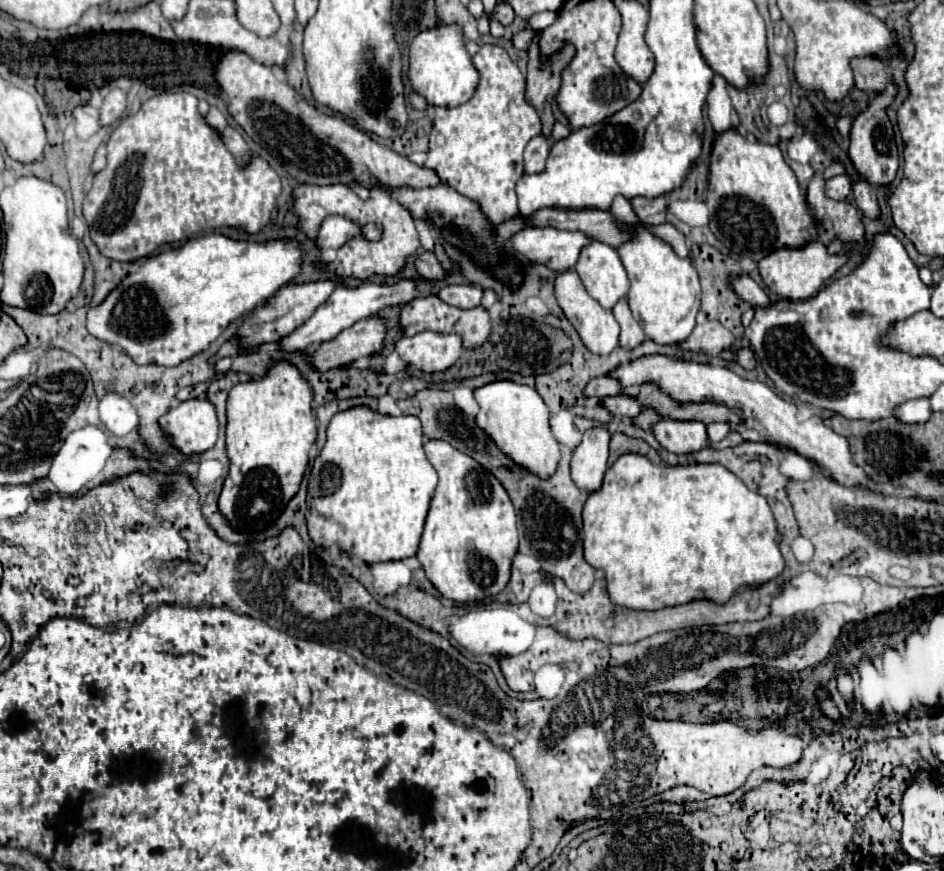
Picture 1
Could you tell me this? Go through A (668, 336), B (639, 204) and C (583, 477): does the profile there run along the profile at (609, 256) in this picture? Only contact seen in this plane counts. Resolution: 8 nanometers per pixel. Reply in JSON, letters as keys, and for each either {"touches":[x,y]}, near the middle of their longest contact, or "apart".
{"A":{"touches":[625,270]},"B":"apart","C":"apart"}

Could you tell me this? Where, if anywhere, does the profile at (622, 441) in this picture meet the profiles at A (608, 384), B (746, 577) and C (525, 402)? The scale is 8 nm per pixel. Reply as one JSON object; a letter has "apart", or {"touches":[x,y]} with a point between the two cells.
{"A":"apart","B":{"touches":[636,453]},"C":"apart"}

